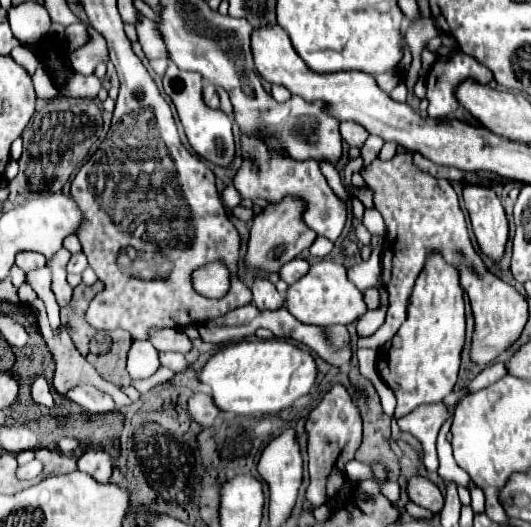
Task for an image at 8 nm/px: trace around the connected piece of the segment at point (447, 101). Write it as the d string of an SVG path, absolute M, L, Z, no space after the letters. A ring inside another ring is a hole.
M454 52L450 58L438 58L426 76L426 98L428 98L428 116L444 118L458 108L454 98L454 86L458 80L476 78L482 84L492 80L492 72L478 62L474 56L464 52Z

